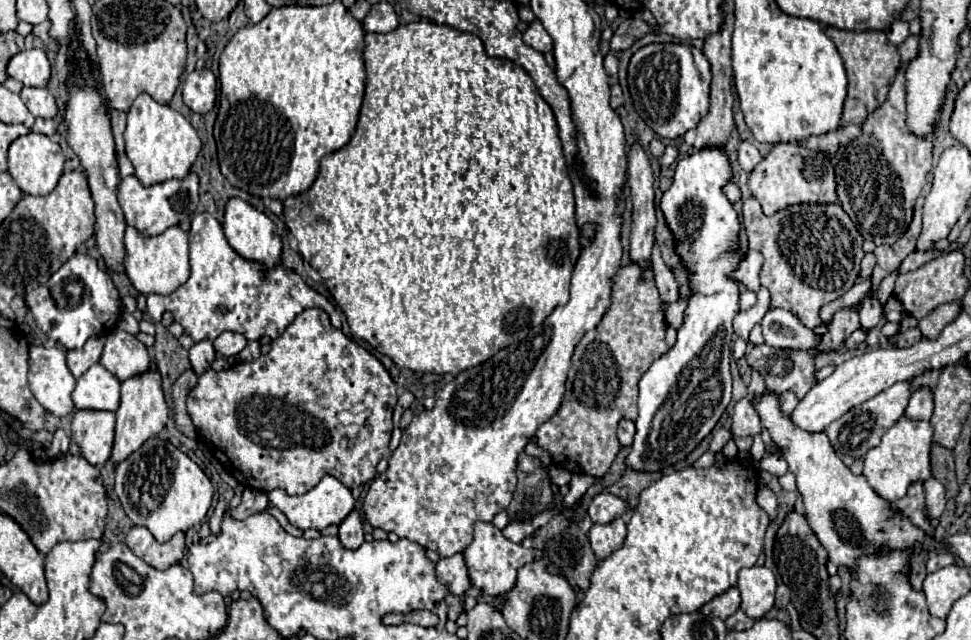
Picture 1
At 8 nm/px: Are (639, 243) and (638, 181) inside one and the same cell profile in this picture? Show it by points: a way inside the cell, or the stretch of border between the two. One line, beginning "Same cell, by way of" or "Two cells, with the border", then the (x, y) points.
Same cell, by way of (643, 212)

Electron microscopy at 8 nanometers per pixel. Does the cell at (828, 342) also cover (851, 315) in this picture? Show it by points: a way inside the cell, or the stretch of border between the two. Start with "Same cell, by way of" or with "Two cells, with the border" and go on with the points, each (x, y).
Same cell, by way of (831, 346)

